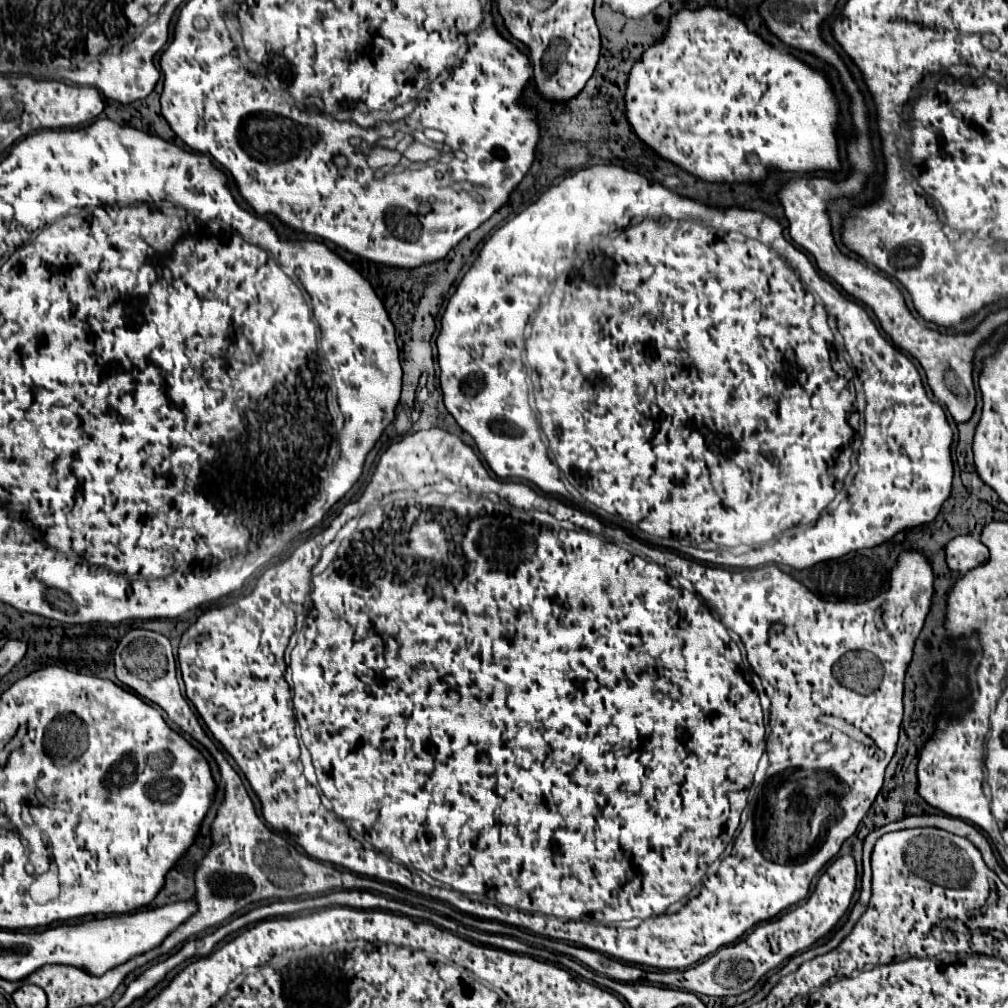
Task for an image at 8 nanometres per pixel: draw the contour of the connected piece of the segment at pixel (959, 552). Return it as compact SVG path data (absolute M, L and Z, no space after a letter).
M959 535L945 547L945 561L951 571L965 573L987 561L987 547L973 535Z

